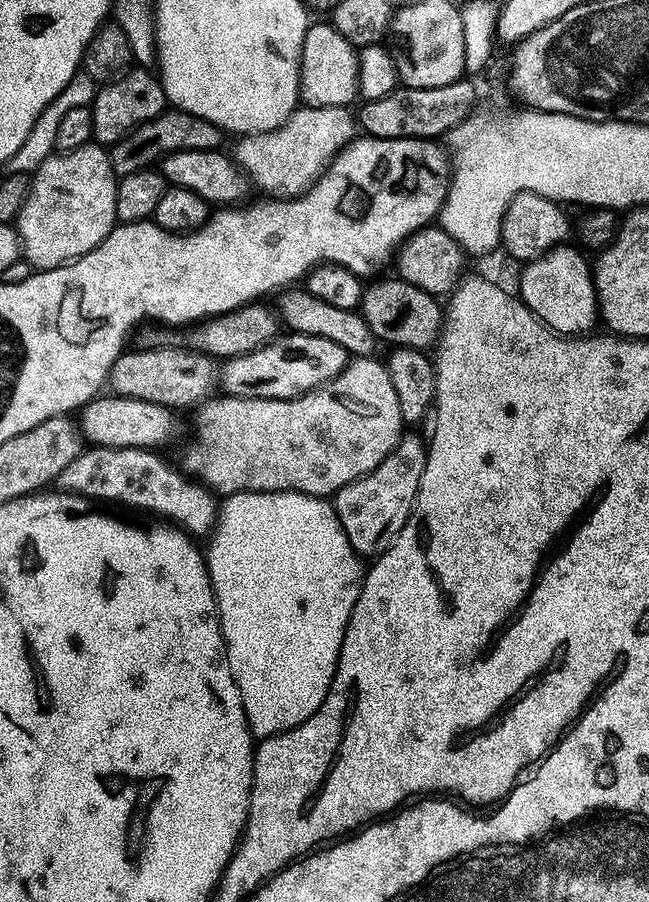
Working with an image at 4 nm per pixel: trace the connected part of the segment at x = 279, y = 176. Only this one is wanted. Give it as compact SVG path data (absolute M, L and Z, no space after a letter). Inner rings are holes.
M297 107L289 116L286 123L269 132L255 132L253 136L239 137L235 142L236 152L234 159L240 165L241 172L248 177L253 185L261 188L261 193L272 198L291 198L301 196L315 180L324 173L328 163L335 157L341 148L348 145L354 136L354 116L348 113L347 107L343 108L310 108Z

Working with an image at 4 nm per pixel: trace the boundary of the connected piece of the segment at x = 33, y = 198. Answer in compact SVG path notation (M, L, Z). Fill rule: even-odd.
M89 142L69 152L59 150L46 157L38 174L30 180L28 197L22 210L16 215L14 227L20 236L22 256L36 270L59 268L69 260L77 260L100 245L116 227L116 182L109 153L101 145Z

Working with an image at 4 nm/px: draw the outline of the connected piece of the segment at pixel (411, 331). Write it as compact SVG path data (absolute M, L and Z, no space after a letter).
M384 279L369 283L365 287L364 296L360 299L358 311L363 316L366 326L370 326L377 341L384 343L385 340L388 346L431 349L441 335L439 333L440 324L442 325L441 301L426 290L418 290L418 286L410 286L410 282L405 280Z

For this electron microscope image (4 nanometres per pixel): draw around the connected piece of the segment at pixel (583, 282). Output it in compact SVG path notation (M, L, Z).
M565 242L527 261L520 272L523 307L560 335L582 336L598 322L599 308L589 267L572 268L571 243Z

